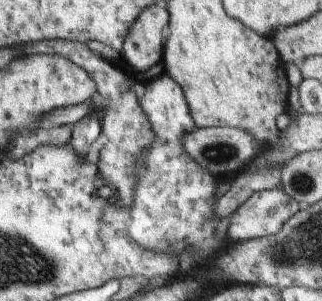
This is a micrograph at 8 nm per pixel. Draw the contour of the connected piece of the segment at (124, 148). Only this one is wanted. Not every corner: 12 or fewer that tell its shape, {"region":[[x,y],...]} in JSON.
{"region":[[43,39],[27,54],[60,55],[89,72],[107,103],[99,175],[129,209],[135,163],[155,139],[126,67],[86,43]]}

